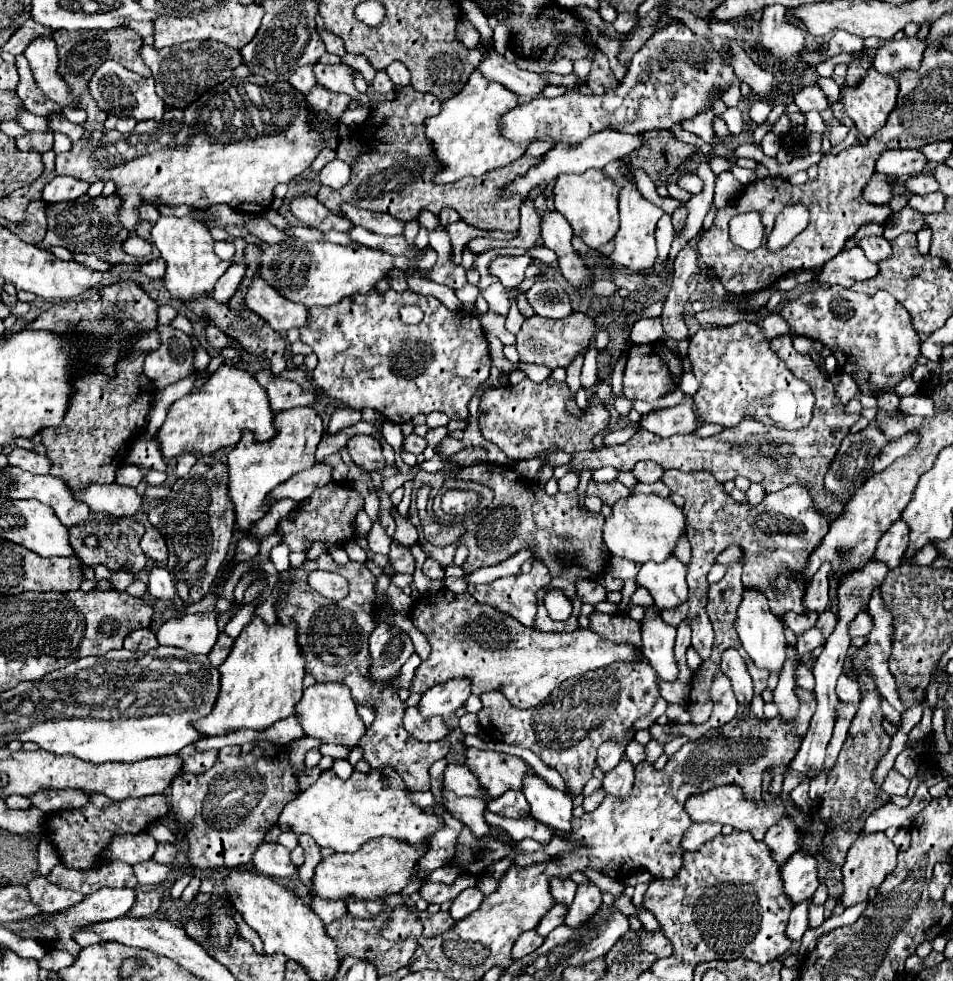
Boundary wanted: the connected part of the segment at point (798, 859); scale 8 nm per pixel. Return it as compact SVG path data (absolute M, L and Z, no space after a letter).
M797 849L783 863L781 877L783 877L787 897L791 897L793 903L801 903L803 899L811 897L819 887L817 857L811 853L805 853L803 849Z

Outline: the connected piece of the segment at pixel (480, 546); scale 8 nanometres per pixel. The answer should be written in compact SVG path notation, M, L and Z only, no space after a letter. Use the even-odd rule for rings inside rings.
M477 463L477 465L462 467L457 471L460 479L481 481L489 485L494 493L494 502L479 512L475 517L475 527L471 527L459 543L465 543L469 549L467 561L465 561L465 573L473 573L479 567L495 565L517 551L529 547L535 551L535 559L543 561L551 569L551 585L547 589L539 591L539 611L535 619L535 629L539 631L575 631L577 629L577 617L581 601L575 597L575 581L577 579L595 579L605 571L605 561L601 561L601 533L603 533L603 515L601 513L583 513L579 509L579 497L577 493L557 493L549 497L543 487L539 487L535 481L521 479L511 467L505 465L493 465L493 463ZM571 579L571 601L573 601L573 613L567 621L553 621L545 607L543 607L543 595L555 587L555 589L567 589Z

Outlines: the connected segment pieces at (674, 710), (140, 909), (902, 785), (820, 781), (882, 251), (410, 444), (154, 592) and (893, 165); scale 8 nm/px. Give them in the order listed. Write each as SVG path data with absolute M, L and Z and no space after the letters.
M669 704L666 715L670 722L687 724L690 722L690 713L686 708L679 704Z
M167 881L167 883L161 883L157 887L153 887L150 891L139 891L139 893L136 893L135 905L133 905L133 911L129 915L131 917L153 915L159 909L159 905L163 903L163 893L171 885L173 885L173 881Z
M891 769L887 779L883 781L881 789L887 793L887 795L905 795L907 793L907 787L909 787L909 779L905 779L897 769Z
M824 773L819 774L815 779L812 779L809 787L810 798L820 798L825 791L827 776Z
M865 237L859 243L859 247L867 255L867 259L873 263L879 263L879 261L891 257L891 243L885 237Z
M409 435L409 437L405 437L405 441L403 441L403 449L411 451L411 453L415 453L415 455L423 453L423 449L425 449L425 447L427 447L427 441L425 441L425 437Z
M161 565L151 567L147 585L149 585L149 595L159 601L171 601L175 597L175 583L171 581L169 571Z
M891 149L883 151L877 161L877 173L895 177L895 179L907 179L923 171L927 159L917 149Z

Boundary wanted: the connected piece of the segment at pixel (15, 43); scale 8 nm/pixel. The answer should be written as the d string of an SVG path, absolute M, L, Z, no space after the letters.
M29 19L19 29L15 29L9 41L1 47L1 51L7 51L11 55L21 55L25 47L31 43L31 37L39 37L39 35L51 35L51 31L43 29L43 25L35 25L35 21Z

